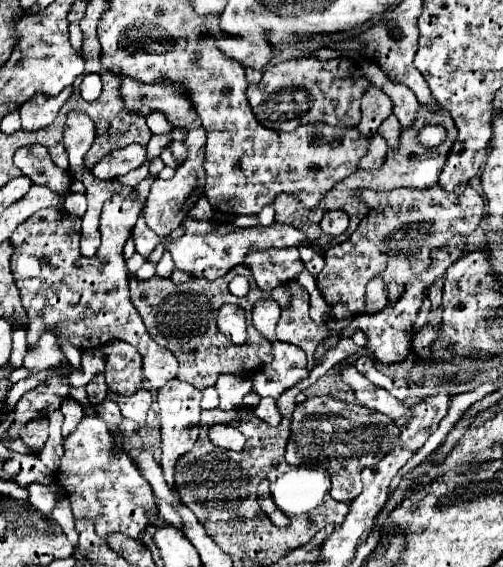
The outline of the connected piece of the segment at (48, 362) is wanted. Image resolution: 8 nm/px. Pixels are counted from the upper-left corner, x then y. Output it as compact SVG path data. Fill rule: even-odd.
M44 332L36 342L36 346L26 348L24 366L32 370L32 374L38 374L40 370L48 370L60 362L62 362L62 350L58 346L56 336L50 332Z

